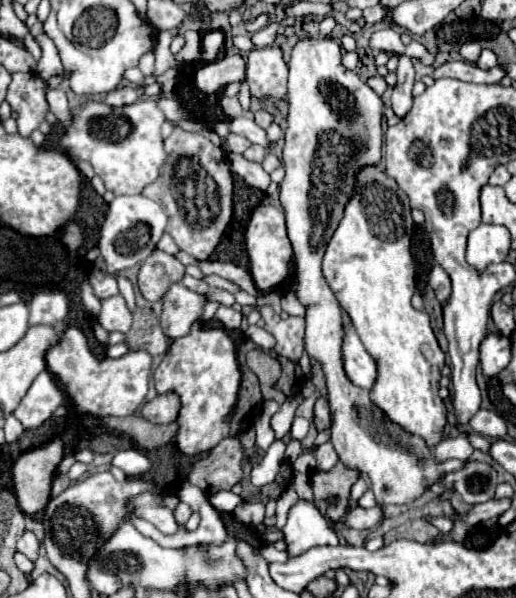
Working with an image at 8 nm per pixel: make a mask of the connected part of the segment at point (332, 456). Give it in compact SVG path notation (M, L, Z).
M327 440L325 444L317 446L315 448L315 458L317 458L317 468L319 470L331 470L335 464L337 464L337 454L335 454L335 448L331 444L331 440Z

